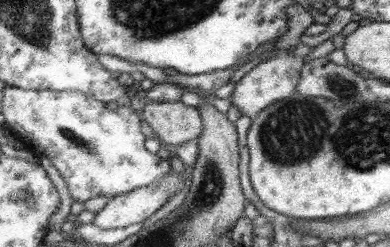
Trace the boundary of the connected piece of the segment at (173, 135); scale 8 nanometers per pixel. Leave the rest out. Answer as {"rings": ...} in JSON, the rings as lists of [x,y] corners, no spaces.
{"rings":[[[181,100],[169,104],[148,101],[143,107],[143,119],[152,127],[162,143],[167,143],[174,149],[198,139],[205,127],[201,125],[199,109],[188,107]]]}

